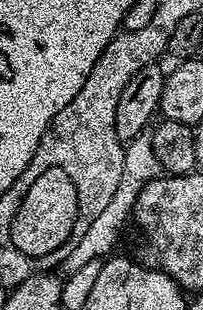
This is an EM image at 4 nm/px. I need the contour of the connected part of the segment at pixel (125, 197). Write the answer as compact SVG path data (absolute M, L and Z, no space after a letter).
M149 133L137 134L133 140L125 143L124 146L124 168L120 176L120 184L116 184L116 196L112 196L111 202L102 209L100 216L88 224L88 232L80 236L78 242L69 247L70 255L66 258L66 270L73 272L85 266L97 263L105 259L111 253L110 250L122 238L122 229L126 226L126 221L131 221L134 213L134 205L138 199L138 194L152 179L159 177L160 167L156 160L156 154L152 152L152 140Z

